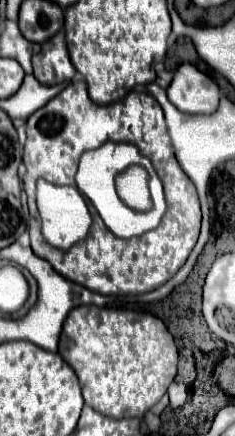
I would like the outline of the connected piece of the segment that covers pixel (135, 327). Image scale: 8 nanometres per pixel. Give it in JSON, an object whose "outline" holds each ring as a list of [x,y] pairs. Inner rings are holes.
{"outline":[[[94,304],[72,308],[58,342],[58,354],[70,364],[80,380],[84,402],[110,418],[142,418],[168,390],[176,376],[178,350],[166,324],[148,314],[122,308],[100,308]]]}

